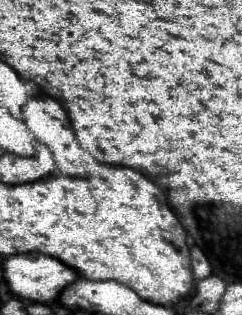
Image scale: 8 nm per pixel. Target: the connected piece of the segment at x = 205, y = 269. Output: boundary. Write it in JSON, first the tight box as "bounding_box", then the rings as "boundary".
{"bounding_box":[193,257,211,279],"boundary":[[[195,257],[193,259],[193,271],[197,279],[203,279],[207,275],[211,275],[211,263],[207,261],[207,257]]]}

